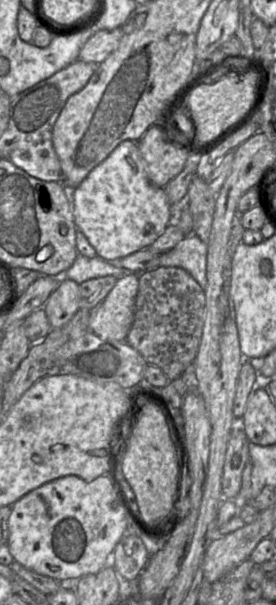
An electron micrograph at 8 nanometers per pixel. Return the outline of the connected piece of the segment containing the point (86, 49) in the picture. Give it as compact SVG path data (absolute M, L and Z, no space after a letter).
M122 28L105 29L94 33L81 48L77 60L101 63L115 50L121 37Z

